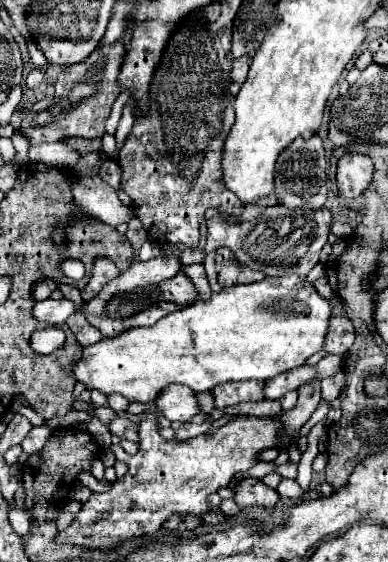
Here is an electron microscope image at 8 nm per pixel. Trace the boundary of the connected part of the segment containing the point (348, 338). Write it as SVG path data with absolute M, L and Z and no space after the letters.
M340 303L332 311L332 321L330 321L330 331L326 335L324 351L328 355L346 355L348 349L352 347L352 343L354 343L352 323L346 319L344 303Z

